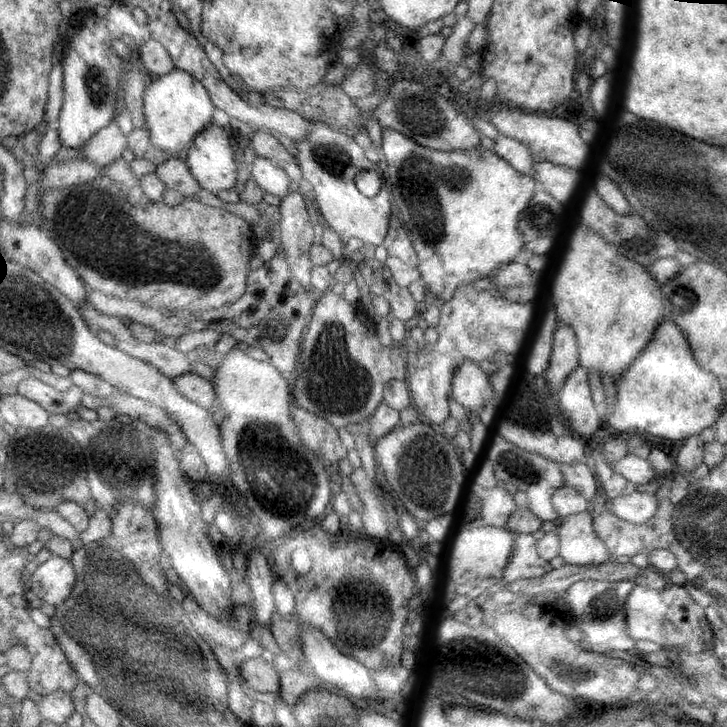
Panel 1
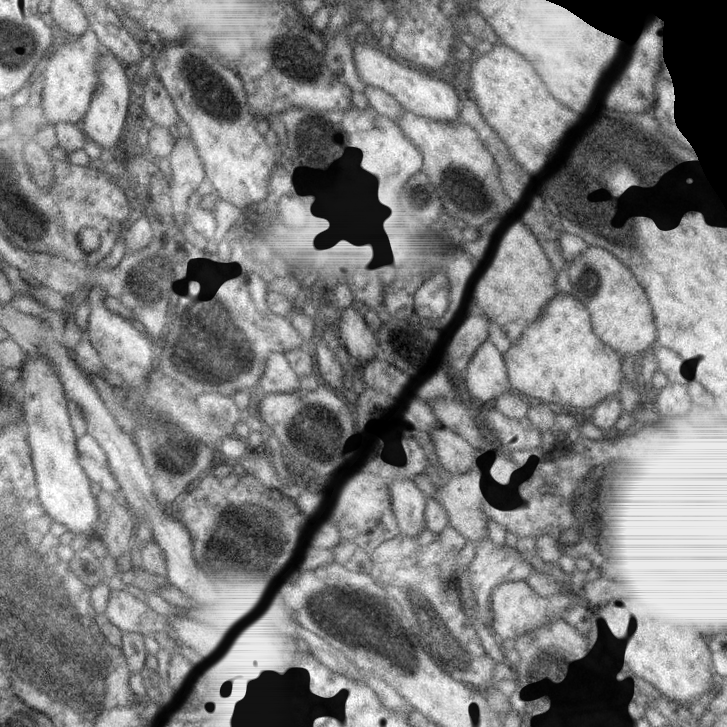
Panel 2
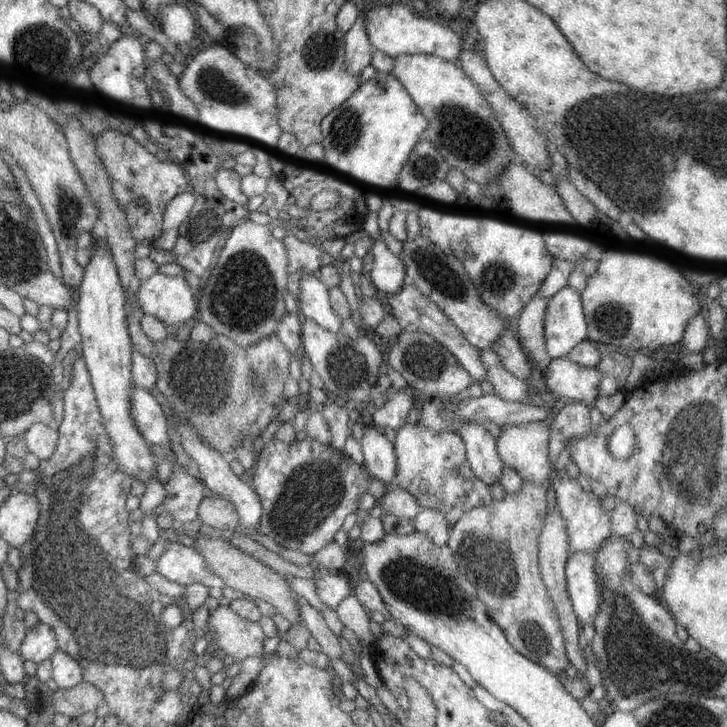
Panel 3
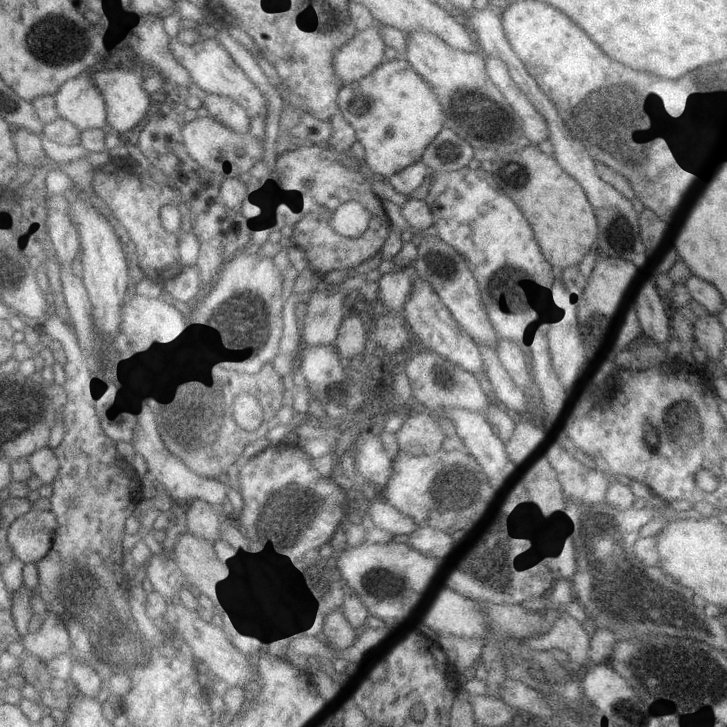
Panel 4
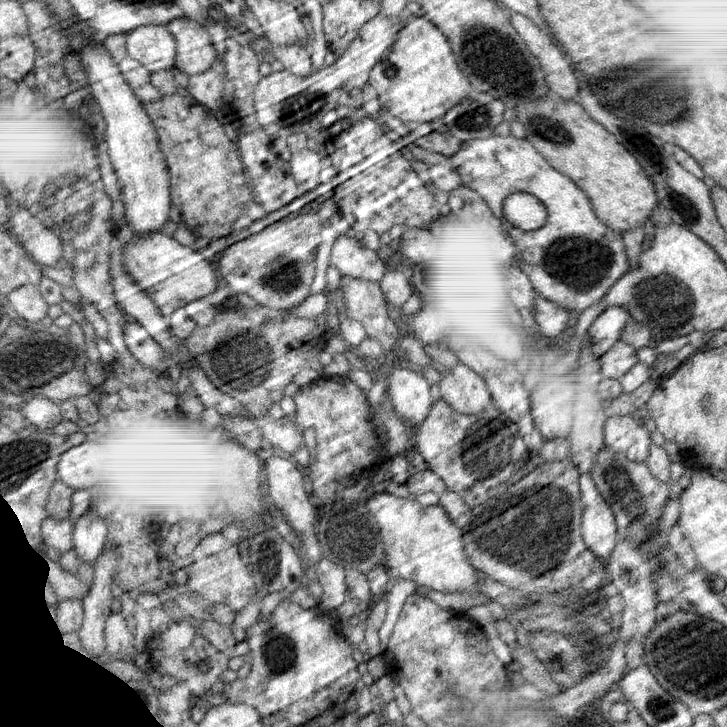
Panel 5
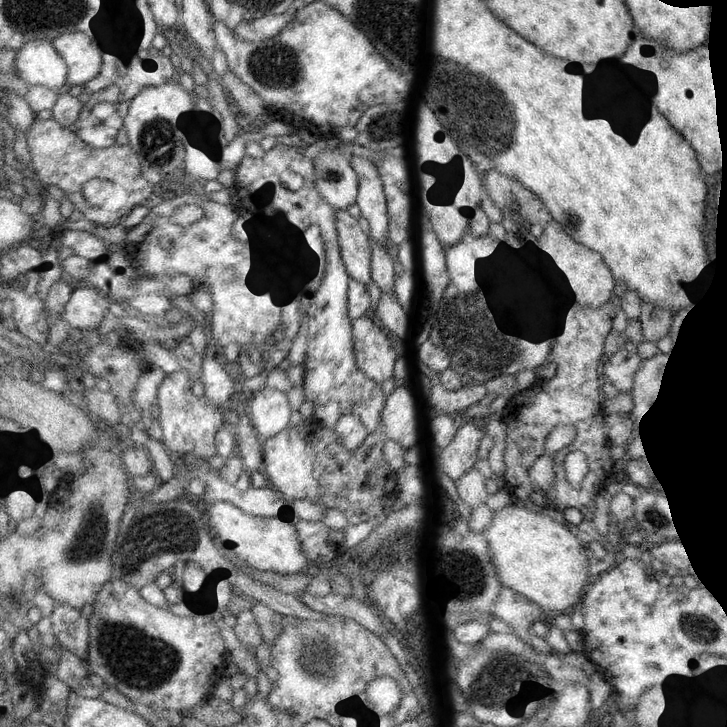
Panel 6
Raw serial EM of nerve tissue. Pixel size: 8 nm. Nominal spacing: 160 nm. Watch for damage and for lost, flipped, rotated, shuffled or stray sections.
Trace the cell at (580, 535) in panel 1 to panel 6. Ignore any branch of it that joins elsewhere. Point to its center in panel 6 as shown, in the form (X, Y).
(403, 420)

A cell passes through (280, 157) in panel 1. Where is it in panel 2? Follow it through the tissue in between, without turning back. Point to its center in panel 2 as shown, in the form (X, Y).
(157, 104)

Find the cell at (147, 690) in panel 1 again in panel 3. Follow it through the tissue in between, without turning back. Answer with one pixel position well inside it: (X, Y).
(77, 571)

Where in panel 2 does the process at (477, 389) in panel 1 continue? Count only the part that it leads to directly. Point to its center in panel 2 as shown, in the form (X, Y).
(356, 336)

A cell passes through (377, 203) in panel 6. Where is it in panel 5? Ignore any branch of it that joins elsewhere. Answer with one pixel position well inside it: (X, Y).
(468, 207)

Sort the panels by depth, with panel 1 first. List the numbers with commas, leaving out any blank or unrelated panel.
1, 2, 3, 4, 5, 6

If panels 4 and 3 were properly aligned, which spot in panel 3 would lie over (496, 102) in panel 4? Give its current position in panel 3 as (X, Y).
(460, 99)

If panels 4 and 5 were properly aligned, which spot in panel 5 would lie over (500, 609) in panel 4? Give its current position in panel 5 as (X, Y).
(556, 608)

